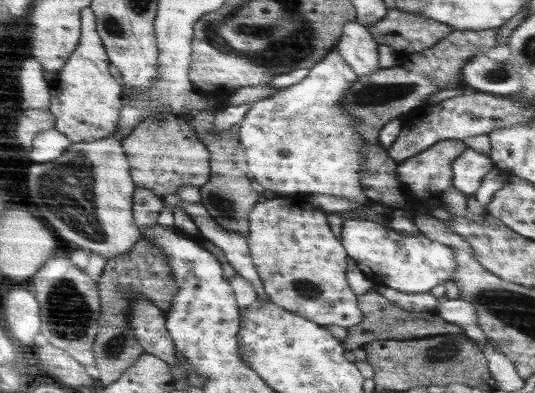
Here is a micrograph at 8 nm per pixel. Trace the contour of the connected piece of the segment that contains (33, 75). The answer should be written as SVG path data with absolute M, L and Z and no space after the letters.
M25 58L19 72L21 92L23 92L23 110L27 108L50 108L49 83L45 81L42 66L37 58Z

